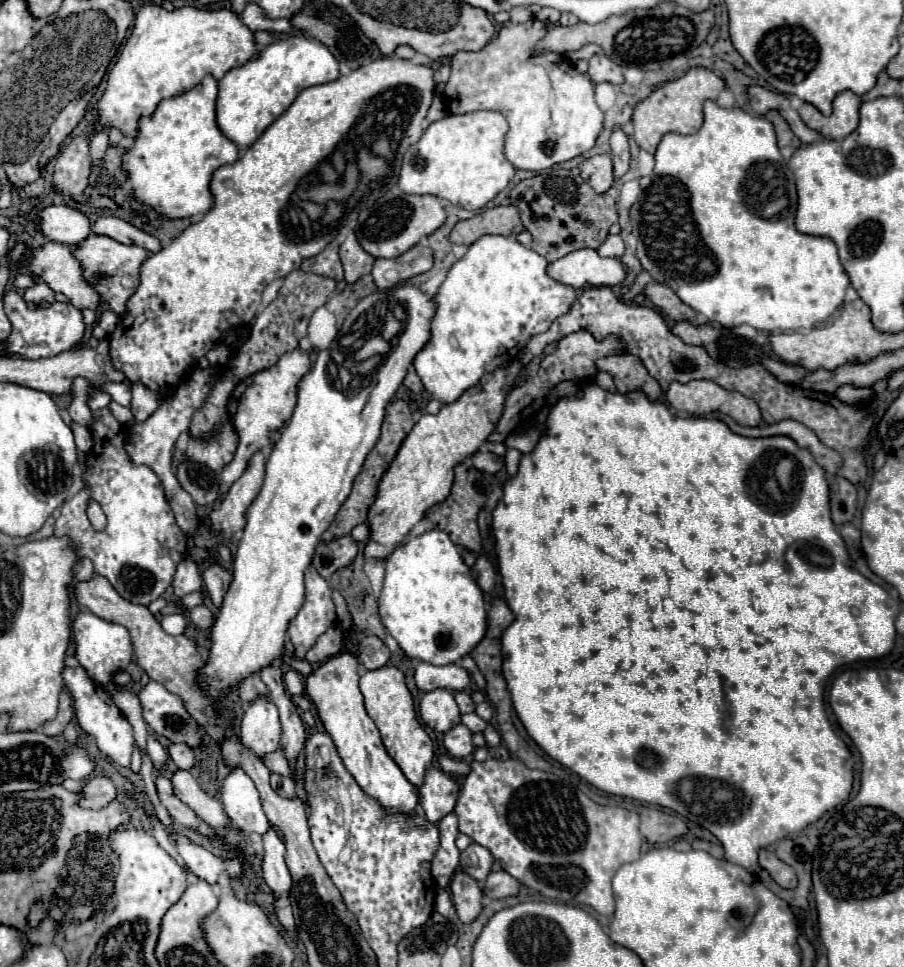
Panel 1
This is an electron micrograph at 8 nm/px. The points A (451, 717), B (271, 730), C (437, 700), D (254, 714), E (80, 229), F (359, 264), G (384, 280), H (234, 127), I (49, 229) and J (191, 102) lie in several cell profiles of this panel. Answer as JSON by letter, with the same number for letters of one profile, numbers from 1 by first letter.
{"A":1,"B":2,"C":1,"D":2,"E":3,"F":4,"G":5,"H":6,"I":3,"J":7}

